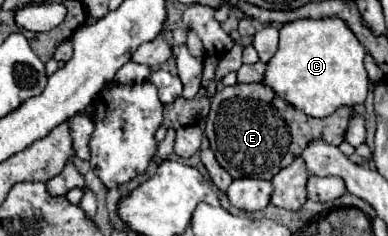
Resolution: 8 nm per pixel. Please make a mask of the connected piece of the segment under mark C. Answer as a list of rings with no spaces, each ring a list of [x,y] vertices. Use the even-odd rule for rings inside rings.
[[[338,17],[298,19],[280,29],[280,47],[268,61],[264,83],[306,115],[328,117],[342,105],[364,103],[368,93],[364,57],[366,49],[346,21]]]

